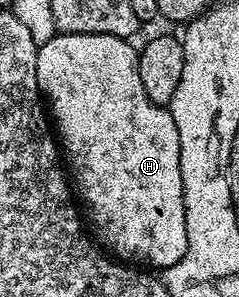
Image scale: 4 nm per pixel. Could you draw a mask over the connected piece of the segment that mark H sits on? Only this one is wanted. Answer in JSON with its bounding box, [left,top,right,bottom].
[36,33,188,267]

